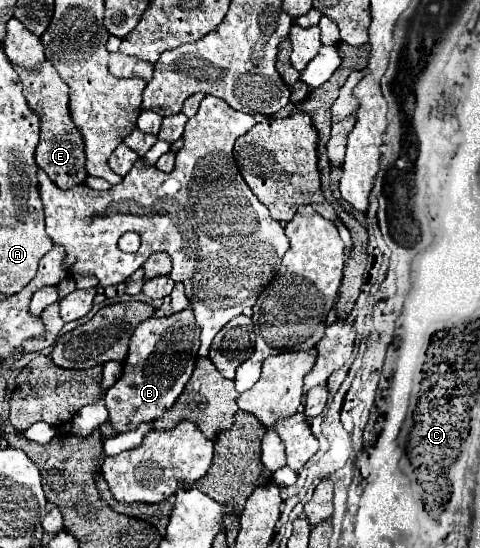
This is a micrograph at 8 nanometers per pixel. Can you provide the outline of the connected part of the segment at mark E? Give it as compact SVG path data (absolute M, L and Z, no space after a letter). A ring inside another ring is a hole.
M43 63L39 71L17 71L23 83L23 95L35 111L41 115L41 137L39 145L35 149L35 161L37 167L41 167L51 181L57 183L61 189L71 189L75 185L81 185L87 177L85 171L85 155L83 155L83 139L79 131L75 129L71 117L69 117L69 87L59 79L59 73L51 63Z

